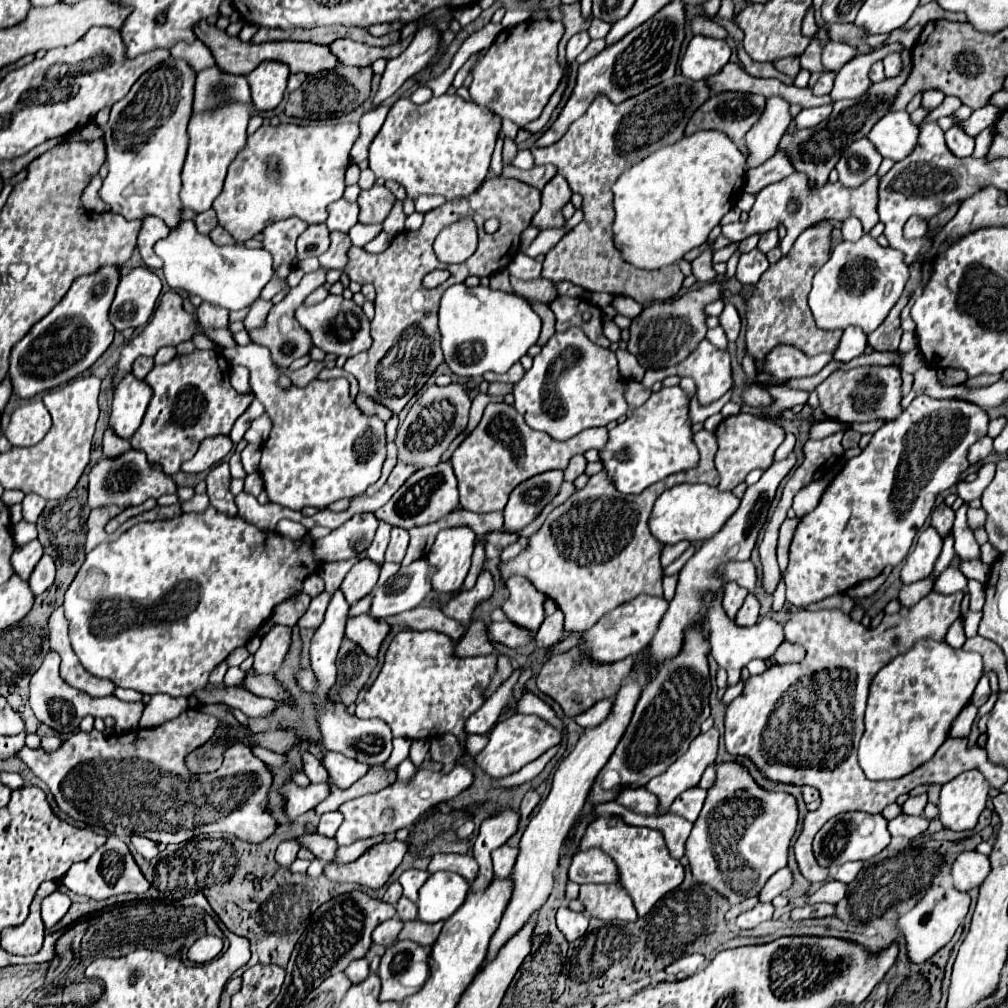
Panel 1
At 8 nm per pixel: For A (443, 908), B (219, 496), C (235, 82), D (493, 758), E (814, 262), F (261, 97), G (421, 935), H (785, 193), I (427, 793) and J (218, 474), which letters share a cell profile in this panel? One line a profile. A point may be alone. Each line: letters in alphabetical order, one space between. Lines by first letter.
A
B J
C
D
E
F
G
H
I

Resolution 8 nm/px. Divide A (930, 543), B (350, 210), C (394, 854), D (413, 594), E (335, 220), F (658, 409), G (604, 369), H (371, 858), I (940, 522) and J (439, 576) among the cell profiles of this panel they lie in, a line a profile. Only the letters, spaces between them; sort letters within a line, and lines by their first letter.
A
B E
C H
D
F
G
I
J

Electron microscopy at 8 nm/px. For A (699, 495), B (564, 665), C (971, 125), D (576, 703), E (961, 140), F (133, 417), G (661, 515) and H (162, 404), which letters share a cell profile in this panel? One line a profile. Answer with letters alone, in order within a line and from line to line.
A G
B D
C
E
F
H

